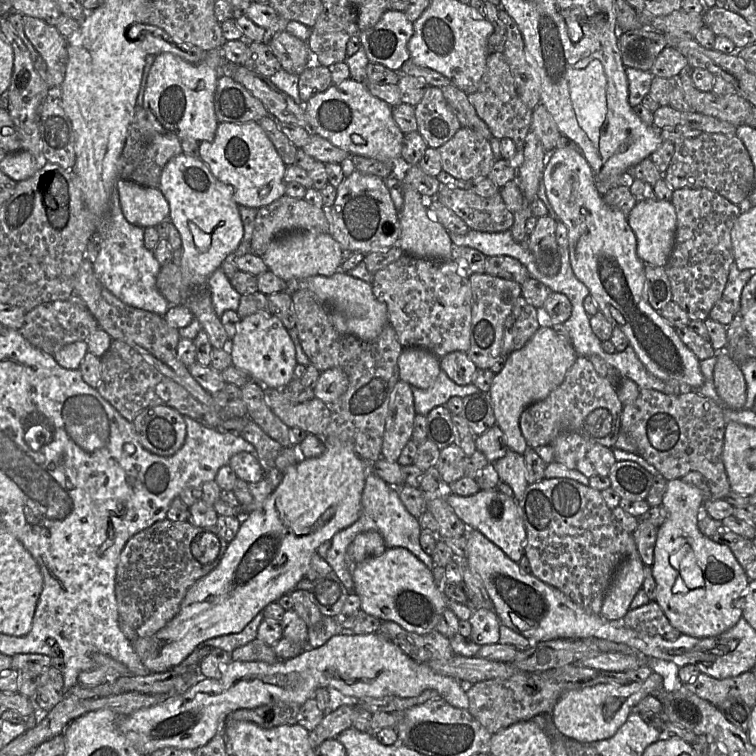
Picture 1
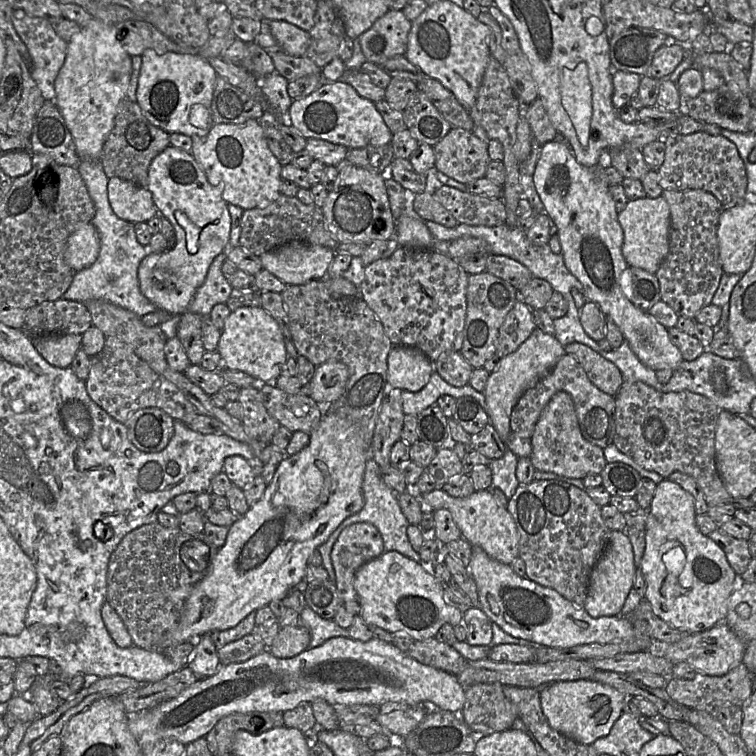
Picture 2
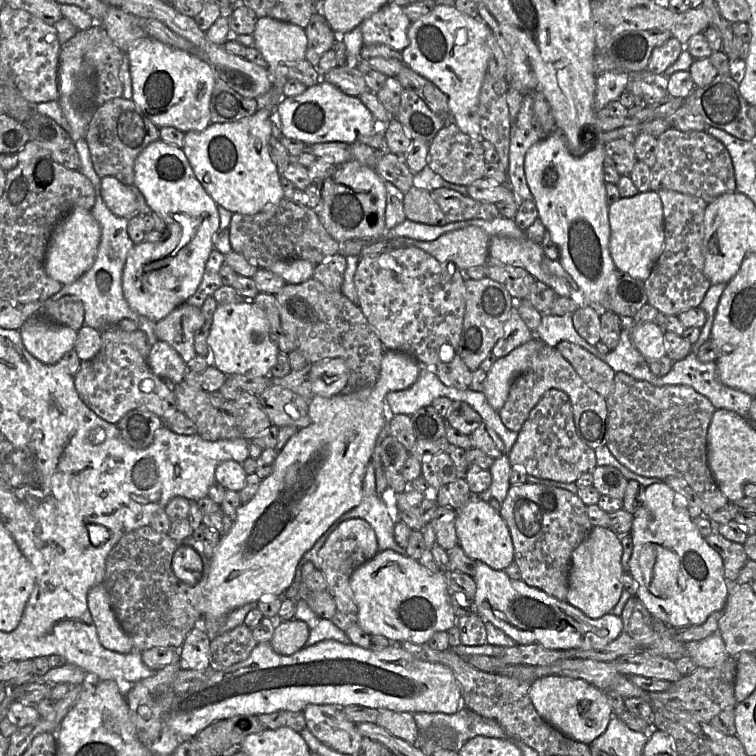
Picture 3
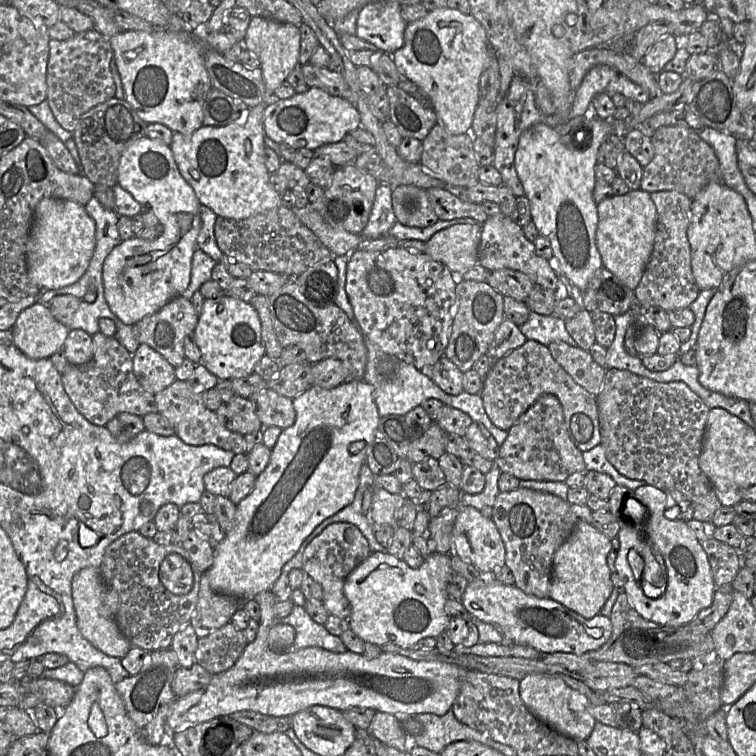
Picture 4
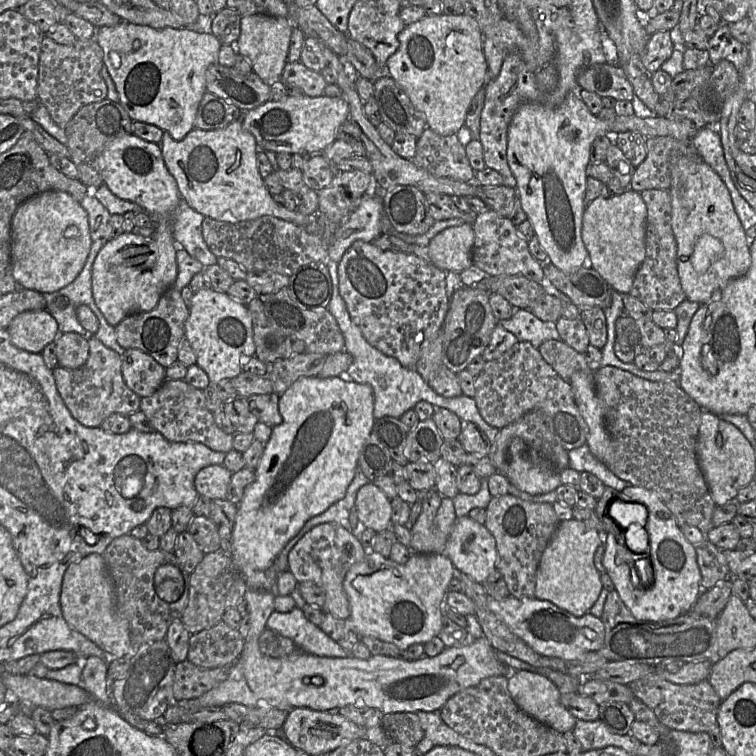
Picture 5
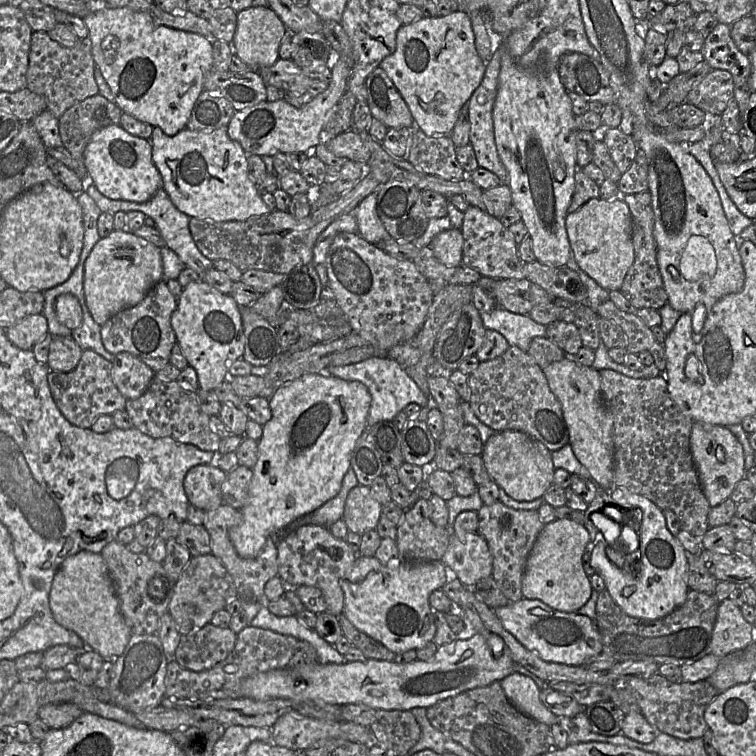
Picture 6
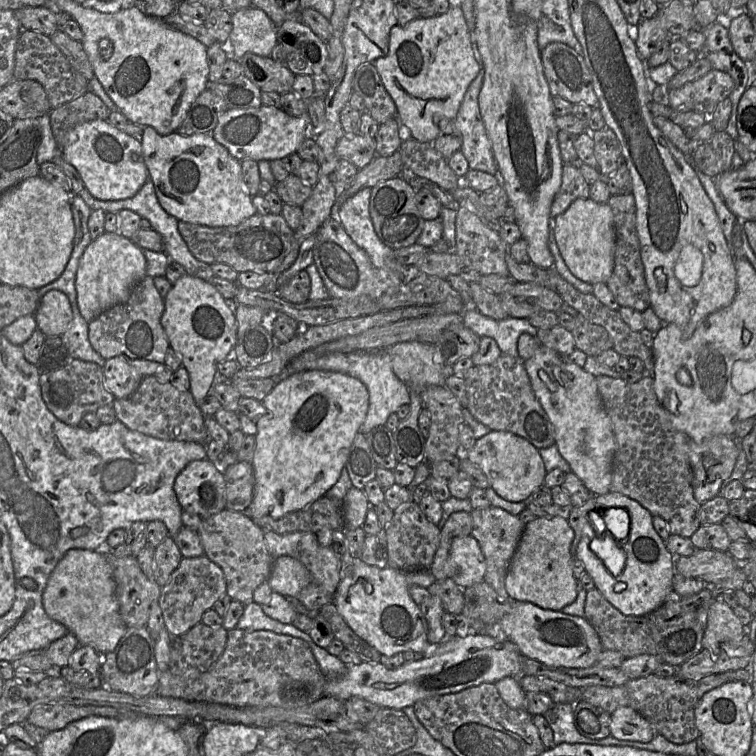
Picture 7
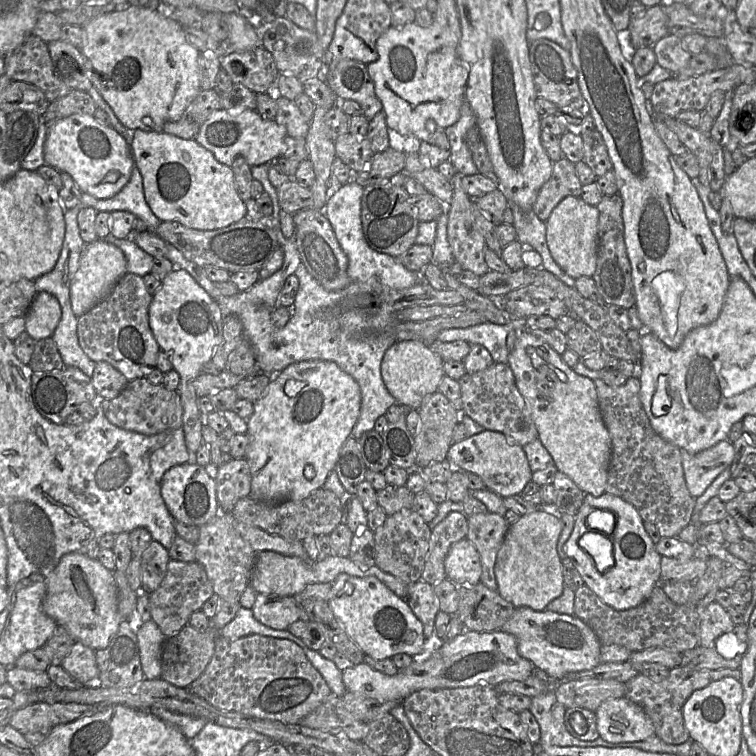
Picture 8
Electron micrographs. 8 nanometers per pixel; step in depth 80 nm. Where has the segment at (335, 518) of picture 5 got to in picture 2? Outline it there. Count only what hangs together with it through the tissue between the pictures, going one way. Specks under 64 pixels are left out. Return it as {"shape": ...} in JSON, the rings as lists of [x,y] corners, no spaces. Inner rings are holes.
{"shape":[[[369,459],[366,463],[366,469],[364,472],[364,479],[363,479],[363,496],[364,496],[363,508],[358,513],[346,518],[338,526],[338,528],[329,536],[329,538],[316,550],[319,551],[323,557],[323,563],[321,566],[323,566],[328,573],[333,573],[331,563],[331,552],[339,535],[349,525],[354,523],[365,522],[374,525],[380,532],[383,539],[384,551],[399,552],[400,554],[419,563],[424,568],[425,571],[427,571],[429,574],[433,576],[434,563],[424,562],[421,559],[418,552],[414,550],[411,543],[409,542],[407,536],[407,529],[410,524],[400,509],[400,506],[397,502],[397,495],[392,489],[390,489],[384,483],[380,474],[380,468],[377,465],[377,463],[375,463],[375,461],[372,459]]]}

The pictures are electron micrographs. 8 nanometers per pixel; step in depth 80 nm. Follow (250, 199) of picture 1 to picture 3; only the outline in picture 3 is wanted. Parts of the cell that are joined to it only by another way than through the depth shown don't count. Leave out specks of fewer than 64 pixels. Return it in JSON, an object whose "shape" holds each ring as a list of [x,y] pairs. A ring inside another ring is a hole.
{"shape":[[[262,107],[259,108],[255,114],[244,118],[237,122],[221,123],[221,124],[210,124],[205,130],[201,132],[187,132],[184,137],[184,145],[182,150],[186,155],[196,178],[199,180],[205,191],[213,198],[216,204],[232,213],[253,215],[258,212],[269,208],[272,205],[277,204],[284,198],[282,186],[280,183],[280,175],[274,161],[272,160],[269,152],[269,140],[273,136],[273,124],[271,122],[271,108]]]}

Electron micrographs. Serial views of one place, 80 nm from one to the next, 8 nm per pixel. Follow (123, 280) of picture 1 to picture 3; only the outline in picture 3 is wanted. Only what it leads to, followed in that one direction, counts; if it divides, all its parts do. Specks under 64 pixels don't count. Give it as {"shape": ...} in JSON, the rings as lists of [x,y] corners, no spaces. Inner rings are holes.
{"shape":[[[79,139],[74,141],[74,144],[80,161],[79,172],[89,179],[95,190],[95,204],[89,212],[100,226],[101,240],[92,267],[73,283],[64,285],[62,289],[48,300],[58,300],[66,295],[77,297],[78,300],[83,303],[85,310],[84,326],[104,331],[110,327],[117,326],[120,320],[135,320],[135,318],[140,316],[129,306],[124,297],[122,288],[122,272],[124,265],[128,253],[135,244],[131,241],[127,233],[129,219],[114,215],[101,197],[101,178],[93,168],[87,143],[84,139]]]}

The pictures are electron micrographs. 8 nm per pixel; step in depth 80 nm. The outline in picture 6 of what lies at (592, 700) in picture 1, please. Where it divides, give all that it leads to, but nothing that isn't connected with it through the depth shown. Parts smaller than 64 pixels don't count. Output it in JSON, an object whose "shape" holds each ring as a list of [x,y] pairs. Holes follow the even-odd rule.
{"shape":[[[512,672],[500,684],[509,702],[522,714],[549,727],[558,721],[540,700],[544,681]]]}

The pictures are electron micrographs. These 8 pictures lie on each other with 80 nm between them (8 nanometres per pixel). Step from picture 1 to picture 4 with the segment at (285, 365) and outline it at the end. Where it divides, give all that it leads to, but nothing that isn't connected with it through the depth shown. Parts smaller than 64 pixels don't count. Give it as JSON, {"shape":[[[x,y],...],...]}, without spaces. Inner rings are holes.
{"shape":[[[229,294],[204,300],[192,335],[201,353],[199,364],[207,368],[219,381],[255,373],[256,364],[266,356],[257,311],[249,302]]]}

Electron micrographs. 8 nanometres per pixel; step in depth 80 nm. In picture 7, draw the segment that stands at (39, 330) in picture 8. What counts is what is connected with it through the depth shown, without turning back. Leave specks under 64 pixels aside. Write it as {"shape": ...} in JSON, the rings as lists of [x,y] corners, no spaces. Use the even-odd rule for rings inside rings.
{"shape":[[[58,290],[45,293],[33,315],[37,329],[46,337],[62,335],[73,318],[68,297]]]}

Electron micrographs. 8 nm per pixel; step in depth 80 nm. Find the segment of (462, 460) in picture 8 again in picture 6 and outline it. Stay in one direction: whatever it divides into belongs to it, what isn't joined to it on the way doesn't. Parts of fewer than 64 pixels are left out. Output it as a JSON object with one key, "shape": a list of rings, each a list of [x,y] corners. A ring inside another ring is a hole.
{"shape":[[[520,431],[495,432],[484,442],[480,454],[485,468],[501,490],[517,501],[532,501],[542,498],[553,485],[555,467],[552,456],[541,442]]]}

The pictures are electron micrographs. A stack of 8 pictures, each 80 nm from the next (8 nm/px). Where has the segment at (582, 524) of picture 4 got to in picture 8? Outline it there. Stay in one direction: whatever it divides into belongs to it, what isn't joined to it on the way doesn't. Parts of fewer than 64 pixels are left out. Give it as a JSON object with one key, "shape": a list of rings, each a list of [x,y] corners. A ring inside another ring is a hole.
{"shape":[[[544,511],[522,515],[510,524],[494,567],[497,592],[515,608],[544,611],[564,591],[563,564],[557,549],[562,521]]]}

